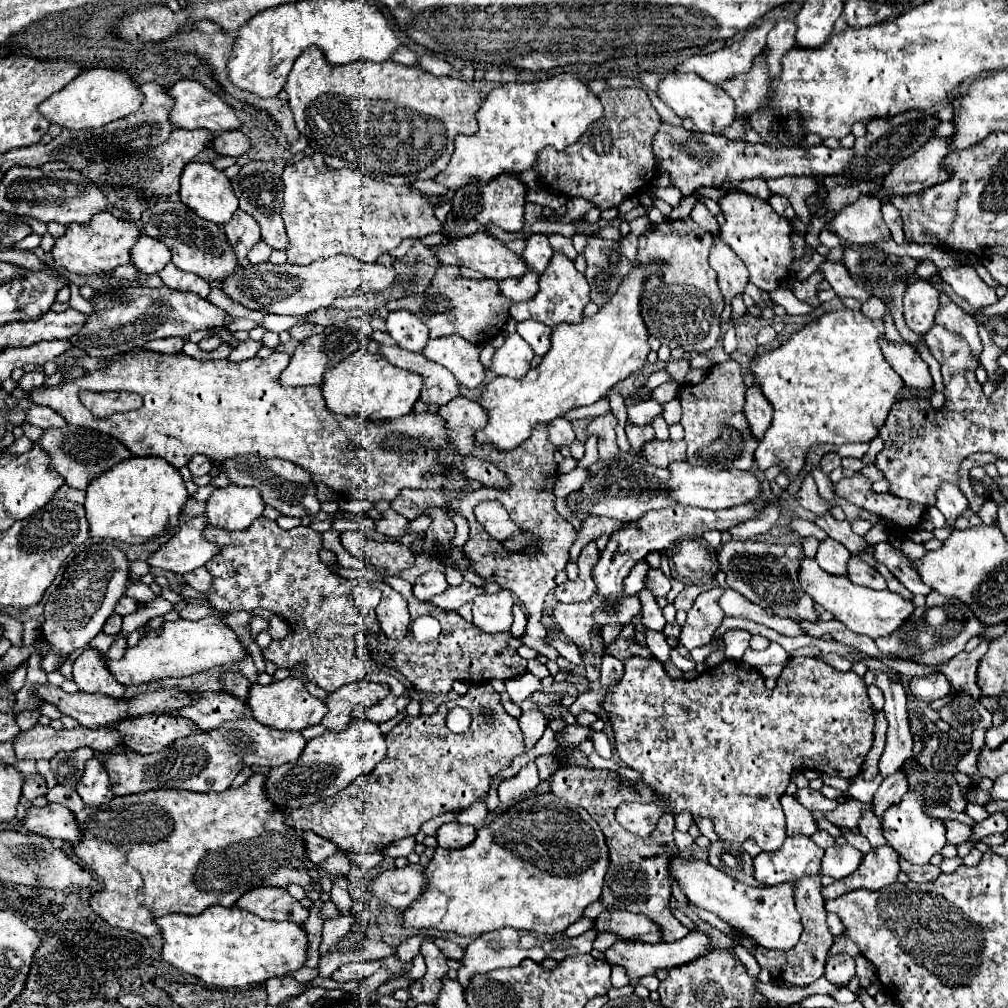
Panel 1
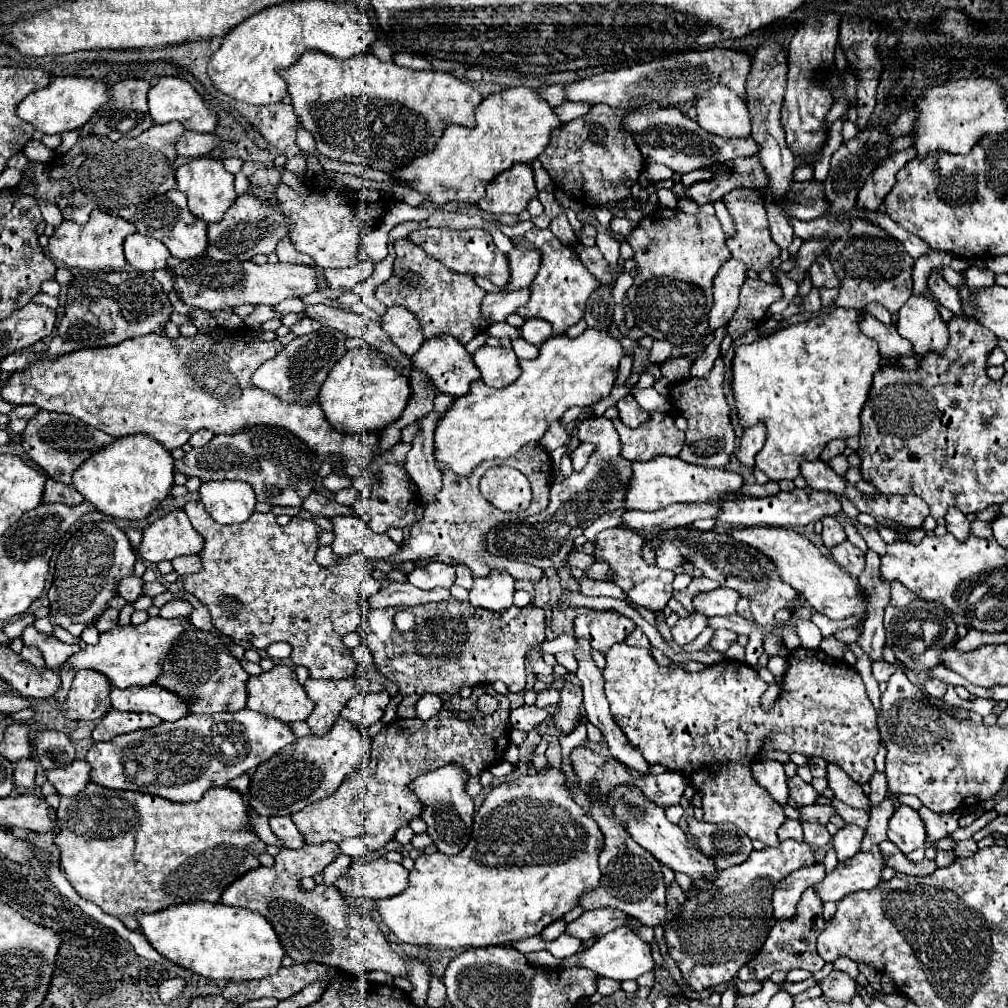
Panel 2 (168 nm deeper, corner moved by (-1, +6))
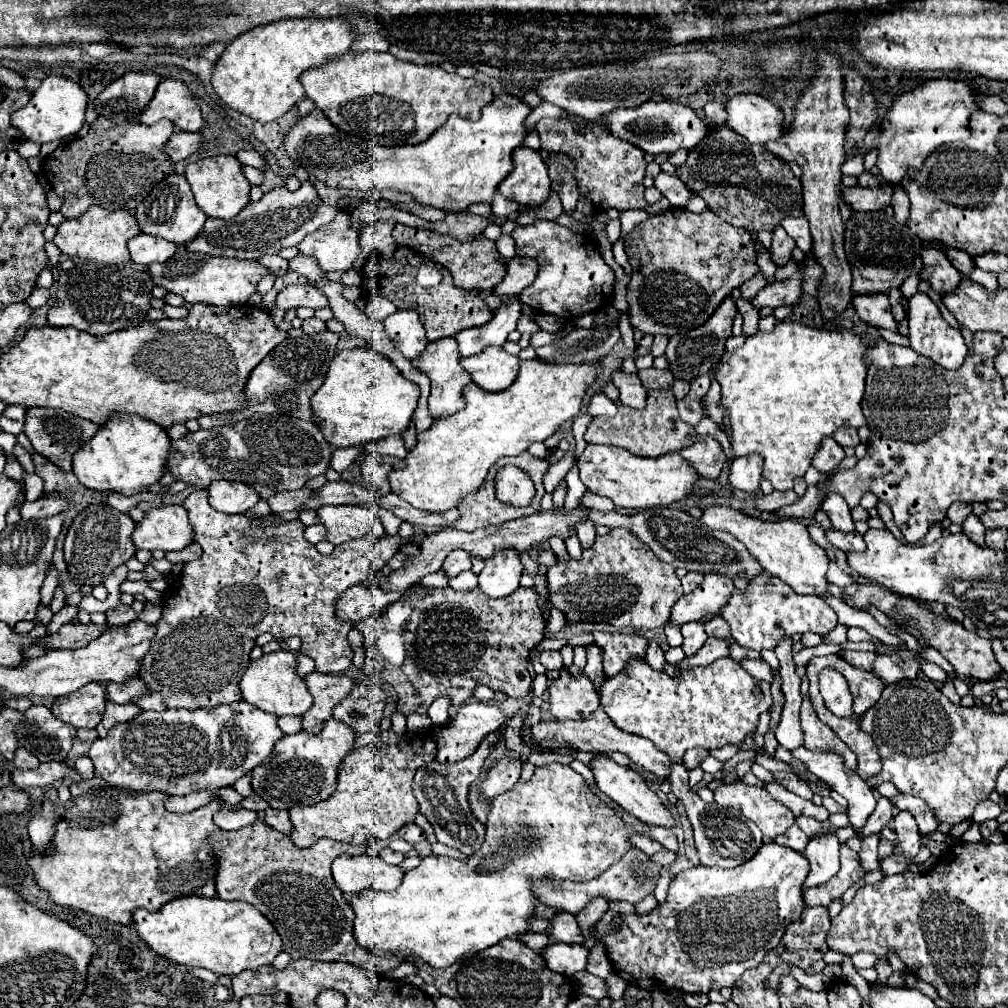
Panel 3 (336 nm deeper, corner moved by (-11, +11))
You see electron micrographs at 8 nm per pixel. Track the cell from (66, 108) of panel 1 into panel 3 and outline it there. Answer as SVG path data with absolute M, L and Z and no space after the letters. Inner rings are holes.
M48 76L40 88L32 94L30 102L12 114L12 126L20 130L24 140L46 144L54 140L62 140L66 136L76 134L84 124L84 110L86 110L86 92L80 84L64 78L64 76Z

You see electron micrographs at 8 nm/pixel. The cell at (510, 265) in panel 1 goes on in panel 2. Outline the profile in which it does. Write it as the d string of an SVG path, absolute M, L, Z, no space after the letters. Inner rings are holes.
M422 227L420 231L410 233L410 239L418 243L430 257L442 261L448 269L456 273L468 273L468 275L482 275L488 277L492 283L496 283L500 289L506 289L508 279L510 279L510 267L508 259L504 253L500 253L490 237L488 231L484 229L448 229L448 227Z

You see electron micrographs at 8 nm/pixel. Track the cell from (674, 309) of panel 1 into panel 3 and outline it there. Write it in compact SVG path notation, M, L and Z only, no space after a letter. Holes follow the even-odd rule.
M668 208L666 212L660 212L640 222L626 236L624 242L628 242L628 260L634 268L626 294L630 306L630 322L644 334L672 336L702 326L720 306L720 302L732 294L734 288L742 286L746 280L760 272L756 264L758 250L752 232L732 228L728 222L724 222L710 210L692 214L684 208Z

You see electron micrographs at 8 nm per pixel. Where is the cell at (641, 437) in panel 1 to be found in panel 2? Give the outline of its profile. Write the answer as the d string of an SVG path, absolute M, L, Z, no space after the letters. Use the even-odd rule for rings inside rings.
M632 395L620 399L620 401L616 403L616 407L618 407L618 411L620 411L620 421L622 421L624 425L628 425L628 427L636 427L638 423L646 423L646 421L650 419L650 415L634 401Z

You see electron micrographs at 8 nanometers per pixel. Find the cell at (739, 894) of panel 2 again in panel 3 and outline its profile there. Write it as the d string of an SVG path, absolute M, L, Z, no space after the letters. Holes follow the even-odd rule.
M764 844L752 860L736 868L696 866L680 872L670 882L666 902L658 904L650 914L640 916L634 908L628 912L628 902L610 902L608 912L596 924L594 940L606 946L614 972L632 986L648 992L680 990L684 994L708 994L710 990L732 986L746 970L756 968L762 958L778 946L786 926L804 910L802 890L808 870L810 864L804 860L804 854L772 844ZM616 912L624 914L624 926L612 934L608 928L608 936L602 938L602 932L606 930L604 924L608 926Z

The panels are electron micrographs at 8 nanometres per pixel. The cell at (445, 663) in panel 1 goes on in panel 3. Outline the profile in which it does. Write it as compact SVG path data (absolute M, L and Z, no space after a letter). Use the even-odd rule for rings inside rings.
M418 584L418 588L428 588L428 596L404 596L404 600L398 600L398 602L386 606L380 614L368 616L366 620L354 624L354 628L358 628L364 636L364 652L366 652L366 670L368 670L368 674L372 674L372 672L378 674L384 682L388 682L398 692L398 712L400 714L404 714L404 716L412 714L412 712L426 714L428 706L440 696L450 698L452 706L462 706L472 696L474 688L480 686L480 684L492 688L494 692L502 690L510 698L524 698L530 692L532 676L530 676L530 670L528 670L528 656L530 656L530 648L536 646L544 638L544 626L546 626L546 616L540 608L542 602L538 600L538 594L536 594L534 588L522 588L520 586L520 588L516 588L516 592L512 592L512 596L498 598L498 600L492 600L492 598L484 596L484 592L480 592L480 588L472 588L472 590L464 590L464 592L452 590L450 586L448 588L432 588L432 586Z

